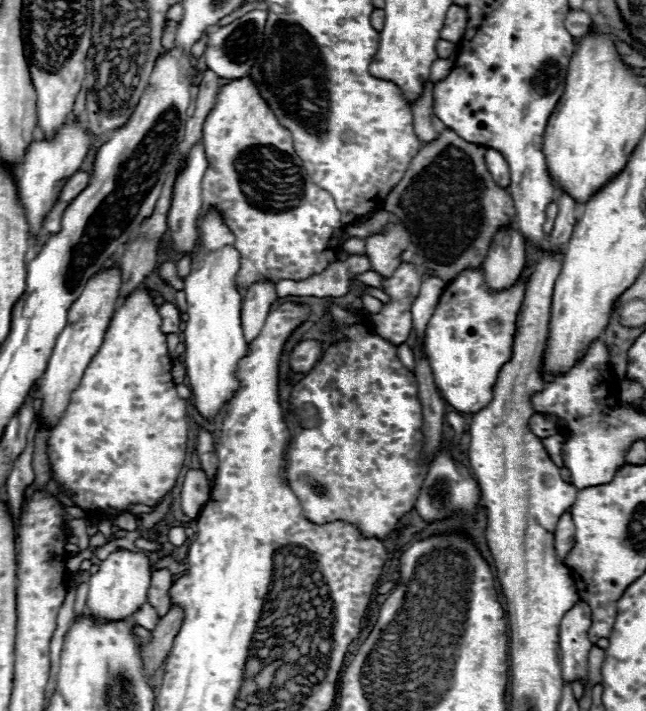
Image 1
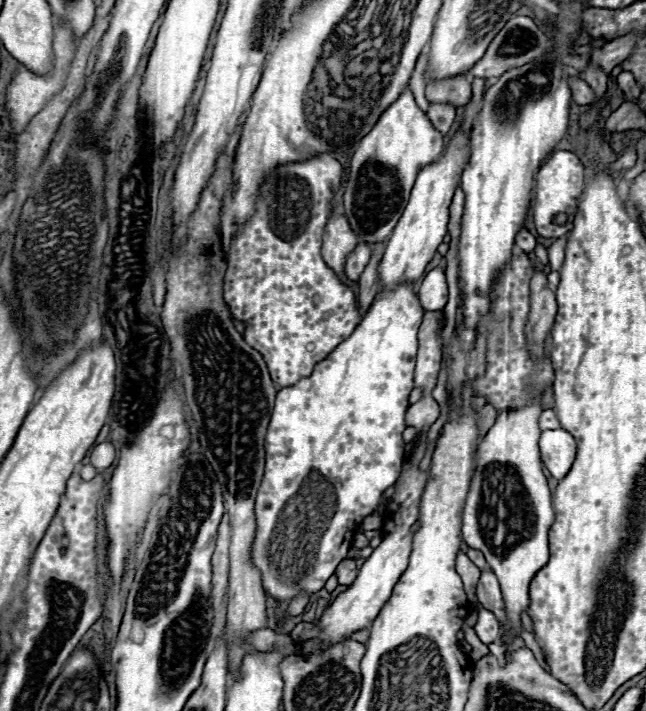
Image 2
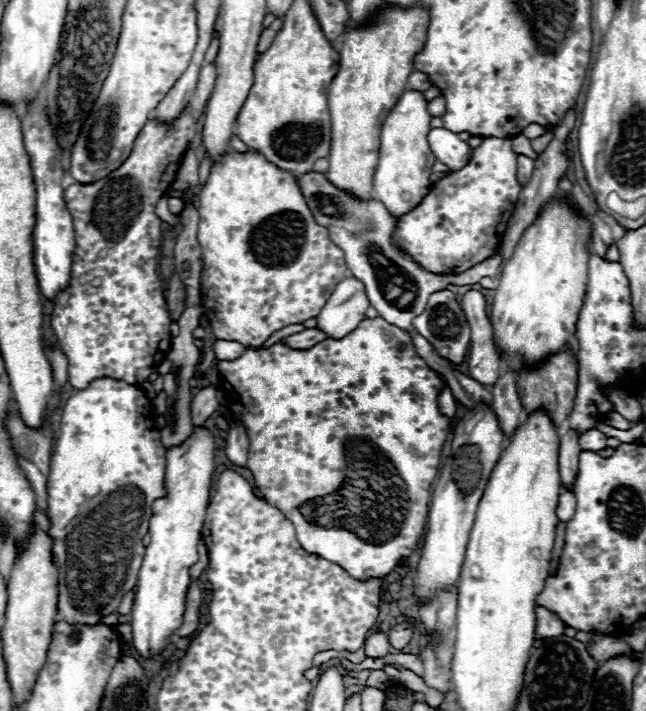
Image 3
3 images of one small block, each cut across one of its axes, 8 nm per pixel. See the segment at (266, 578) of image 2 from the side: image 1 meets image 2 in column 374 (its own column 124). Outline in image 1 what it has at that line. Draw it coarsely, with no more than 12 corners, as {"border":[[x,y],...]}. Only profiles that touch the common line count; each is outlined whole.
{"border":[[148,288],[116,308],[48,458],[86,512],[154,506],[188,402]]}

